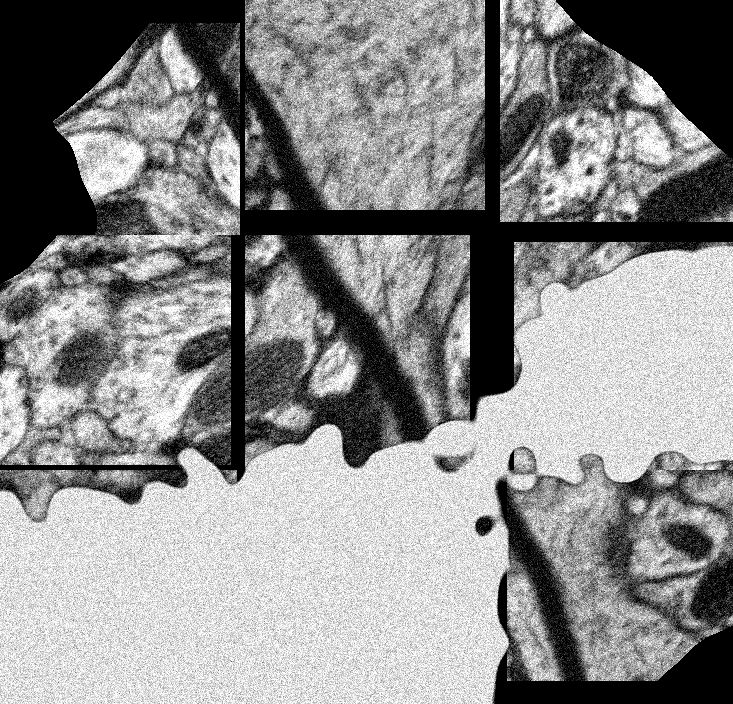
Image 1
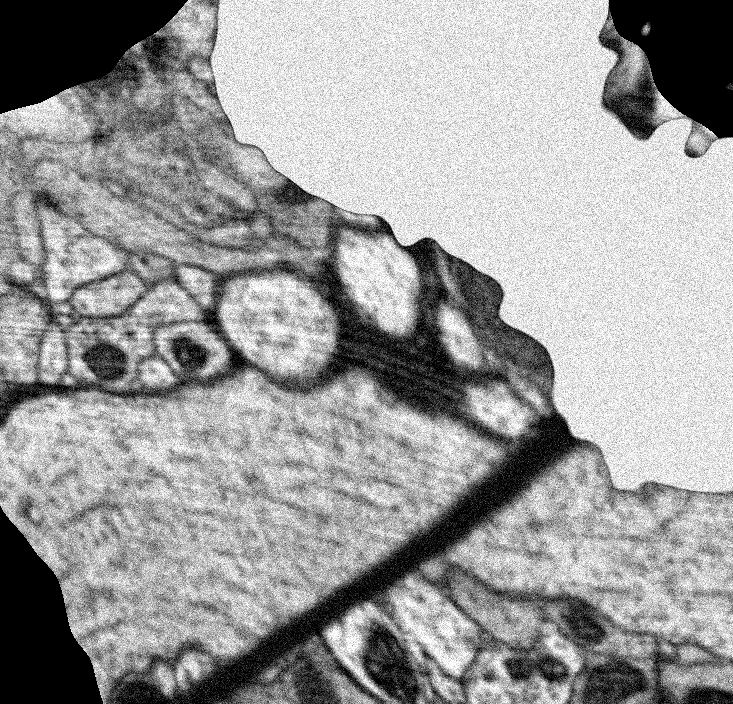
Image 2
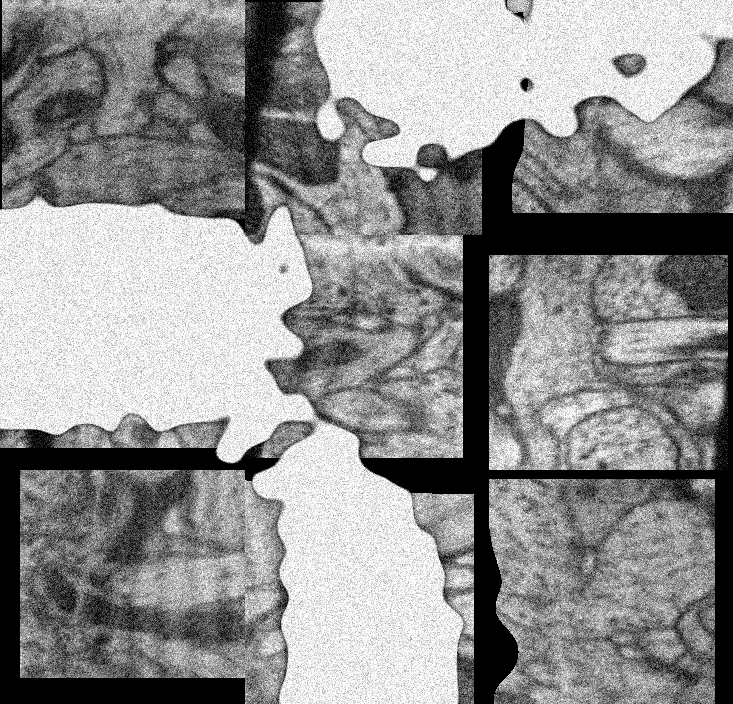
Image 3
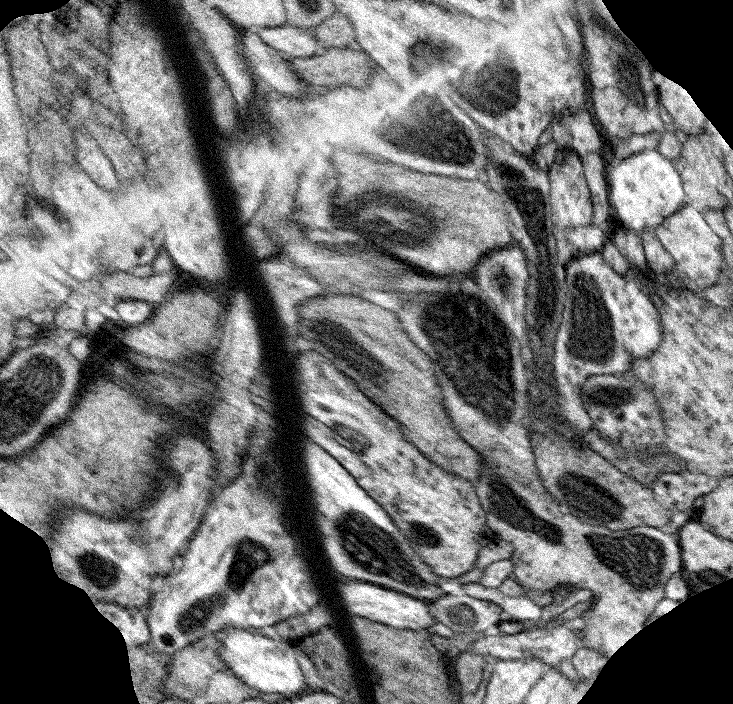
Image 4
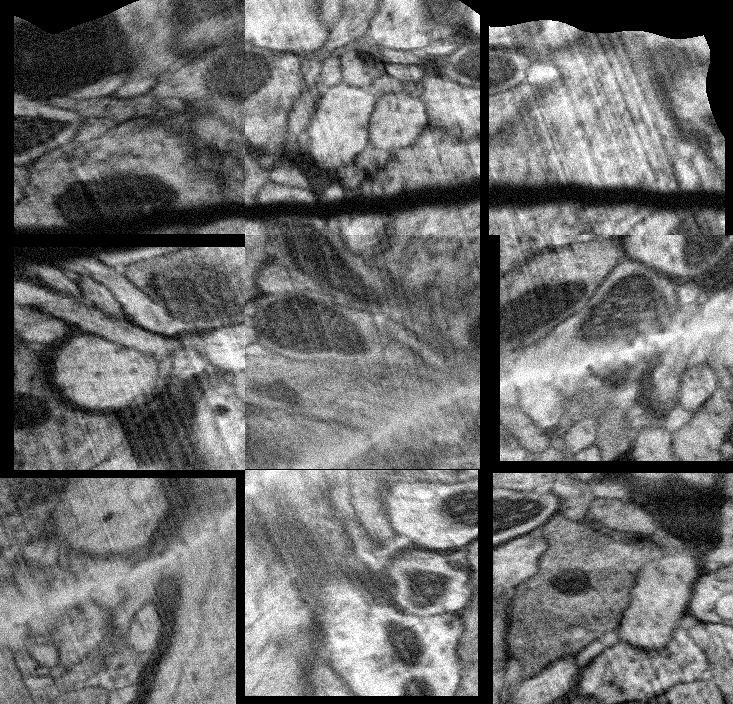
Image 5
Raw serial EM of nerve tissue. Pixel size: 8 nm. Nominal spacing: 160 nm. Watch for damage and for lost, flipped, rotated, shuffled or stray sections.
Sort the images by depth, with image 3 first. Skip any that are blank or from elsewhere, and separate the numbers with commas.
3, 4, 5, 1, 2

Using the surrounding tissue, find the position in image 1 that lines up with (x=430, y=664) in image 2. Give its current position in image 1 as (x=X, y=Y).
(x=597, y=260)

